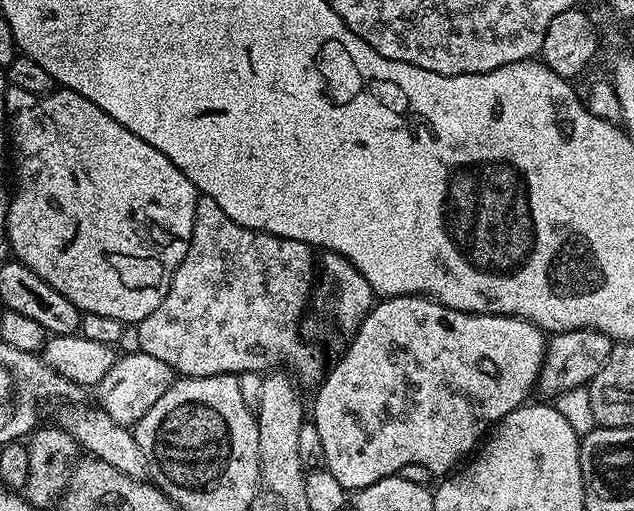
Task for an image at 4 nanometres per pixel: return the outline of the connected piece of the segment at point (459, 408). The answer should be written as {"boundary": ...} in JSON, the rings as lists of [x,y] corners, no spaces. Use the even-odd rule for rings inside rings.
{"boundary":[[[392,295],[375,302],[358,330],[353,332],[349,339],[350,344],[347,345],[346,352],[339,357],[338,364],[331,371],[329,368],[322,382],[317,384],[318,396],[314,399],[312,415],[312,422],[320,432],[320,442],[324,445],[325,470],[330,471],[332,477],[336,477],[336,481],[340,481],[340,485],[344,485],[348,493],[359,491],[368,485],[376,485],[376,481],[389,475],[397,475],[400,469],[404,469],[404,465],[413,463],[424,465],[424,469],[428,469],[434,477],[442,477],[453,472],[483,442],[484,436],[494,424],[499,423],[505,415],[512,413],[512,409],[521,407],[531,398],[530,390],[535,390],[548,342],[542,328],[526,319],[517,319],[511,315],[464,313],[445,307],[443,303],[428,299],[425,295]]]}

